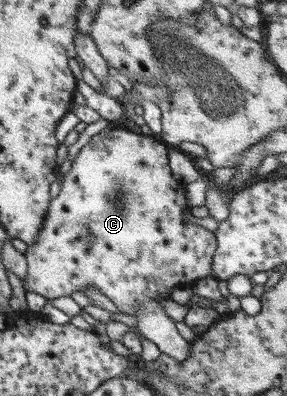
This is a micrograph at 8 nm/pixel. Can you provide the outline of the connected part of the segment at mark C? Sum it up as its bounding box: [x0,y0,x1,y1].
[22,127,217,362]

